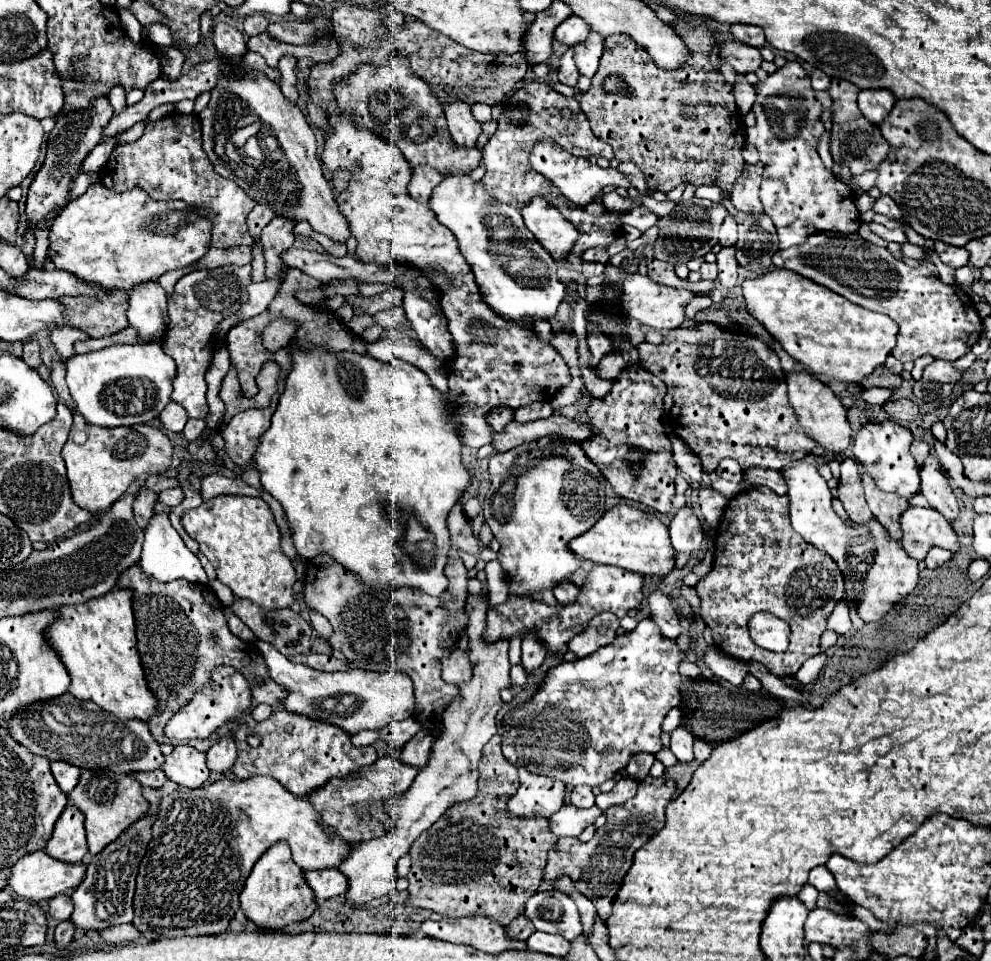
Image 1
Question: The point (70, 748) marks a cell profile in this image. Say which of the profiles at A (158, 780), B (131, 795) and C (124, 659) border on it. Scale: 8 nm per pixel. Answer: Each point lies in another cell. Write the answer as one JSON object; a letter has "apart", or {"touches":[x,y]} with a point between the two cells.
{"A":{"touches":[147,771]},"B":{"touches":[108,770]},"C":{"touches":[105,710]}}

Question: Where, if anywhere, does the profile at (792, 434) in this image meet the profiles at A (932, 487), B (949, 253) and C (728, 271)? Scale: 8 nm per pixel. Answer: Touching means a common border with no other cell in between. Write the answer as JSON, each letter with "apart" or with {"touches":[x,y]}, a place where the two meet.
{"A":"apart","B":"apart","C":"apart"}

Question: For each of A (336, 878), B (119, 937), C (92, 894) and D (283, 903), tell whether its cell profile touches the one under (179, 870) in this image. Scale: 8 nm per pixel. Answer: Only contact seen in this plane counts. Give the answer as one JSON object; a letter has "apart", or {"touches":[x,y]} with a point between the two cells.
{"A":{"touches":[321,868]},"B":{"touches":[137,928]},"C":{"touches":[138,868]},"D":{"touches":[258,859]}}

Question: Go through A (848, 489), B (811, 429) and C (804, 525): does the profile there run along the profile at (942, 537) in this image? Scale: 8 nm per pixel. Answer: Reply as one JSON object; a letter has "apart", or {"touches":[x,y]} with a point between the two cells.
{"A":"apart","B":"apart","C":{"touches":[906,552]}}

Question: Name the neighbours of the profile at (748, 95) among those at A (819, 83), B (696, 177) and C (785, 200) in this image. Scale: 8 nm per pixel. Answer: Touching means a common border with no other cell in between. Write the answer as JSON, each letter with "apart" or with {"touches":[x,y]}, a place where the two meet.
{"A":"apart","B":{"touches":[735,104]},"C":{"touches":[755,98]}}

